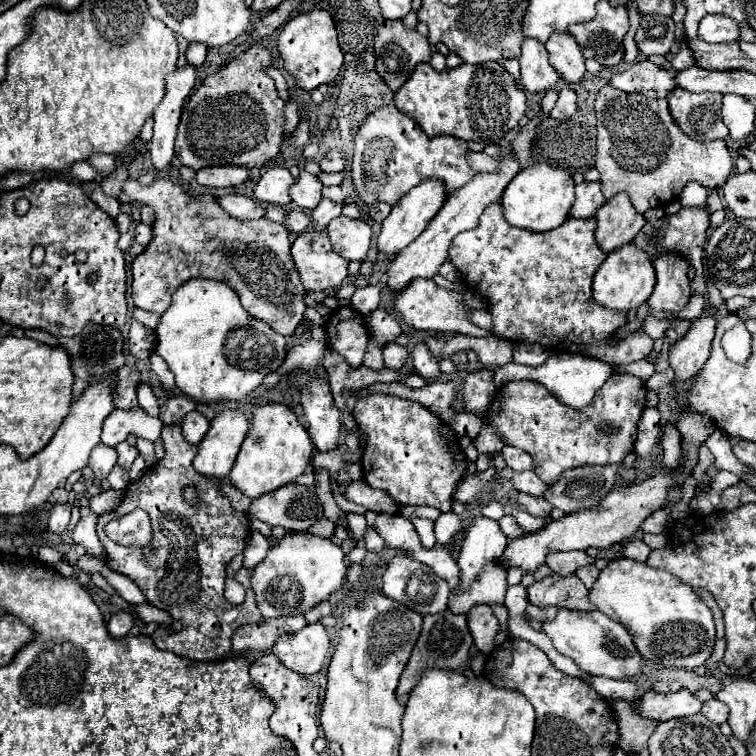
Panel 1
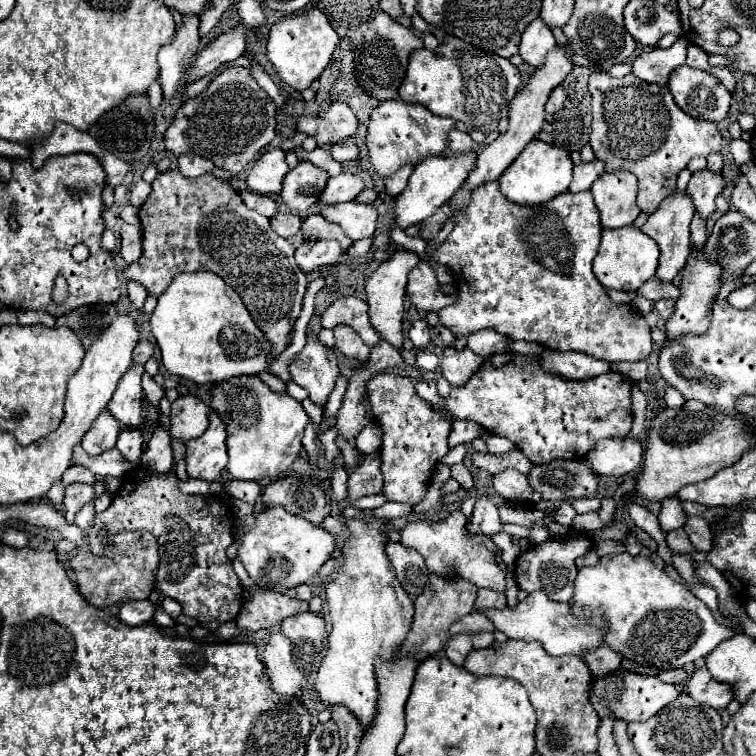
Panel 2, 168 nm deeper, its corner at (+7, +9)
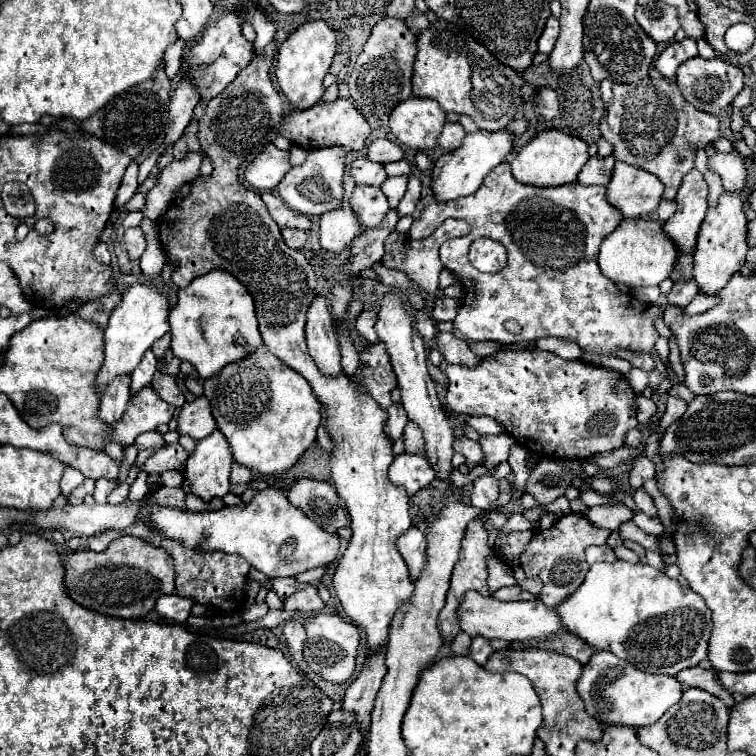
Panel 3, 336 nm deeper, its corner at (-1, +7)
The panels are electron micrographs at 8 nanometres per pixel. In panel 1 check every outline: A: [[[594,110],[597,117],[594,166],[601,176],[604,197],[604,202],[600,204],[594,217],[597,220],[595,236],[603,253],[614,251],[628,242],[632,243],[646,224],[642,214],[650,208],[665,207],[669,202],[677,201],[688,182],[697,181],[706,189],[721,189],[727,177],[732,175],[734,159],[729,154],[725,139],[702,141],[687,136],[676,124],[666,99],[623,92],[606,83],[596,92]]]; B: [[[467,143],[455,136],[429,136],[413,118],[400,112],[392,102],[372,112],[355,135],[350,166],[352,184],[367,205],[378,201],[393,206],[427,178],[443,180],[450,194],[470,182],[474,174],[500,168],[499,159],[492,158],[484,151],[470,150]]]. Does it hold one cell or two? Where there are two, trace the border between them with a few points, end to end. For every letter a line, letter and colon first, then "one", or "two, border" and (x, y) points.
A: two, border (604, 199), (611, 197), (618, 191), (623, 191), (629, 197), (634, 208), (641, 214)
B: two, border (468, 149), (465, 152), (466, 161), (476, 172)

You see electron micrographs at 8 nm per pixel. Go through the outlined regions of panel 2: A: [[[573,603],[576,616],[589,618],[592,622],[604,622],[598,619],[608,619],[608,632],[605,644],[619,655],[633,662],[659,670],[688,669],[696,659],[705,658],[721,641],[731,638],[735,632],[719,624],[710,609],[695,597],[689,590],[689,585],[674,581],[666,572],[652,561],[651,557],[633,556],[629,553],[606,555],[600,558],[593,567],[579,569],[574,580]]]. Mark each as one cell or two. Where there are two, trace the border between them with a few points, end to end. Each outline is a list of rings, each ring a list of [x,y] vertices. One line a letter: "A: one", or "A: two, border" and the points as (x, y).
A: one

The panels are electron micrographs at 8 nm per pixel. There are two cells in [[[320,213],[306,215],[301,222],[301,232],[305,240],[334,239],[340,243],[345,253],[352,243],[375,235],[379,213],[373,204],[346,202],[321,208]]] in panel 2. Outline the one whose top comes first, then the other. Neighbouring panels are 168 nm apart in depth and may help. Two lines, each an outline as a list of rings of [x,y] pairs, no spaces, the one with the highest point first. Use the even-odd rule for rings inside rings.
[[[346,202],[321,208],[322,217],[344,230],[352,242],[375,235],[379,213],[373,204]]]
[[[320,213],[306,215],[301,222],[301,232],[305,240],[334,239],[340,243],[345,253],[353,243],[350,238],[346,237],[342,228],[326,221]]]

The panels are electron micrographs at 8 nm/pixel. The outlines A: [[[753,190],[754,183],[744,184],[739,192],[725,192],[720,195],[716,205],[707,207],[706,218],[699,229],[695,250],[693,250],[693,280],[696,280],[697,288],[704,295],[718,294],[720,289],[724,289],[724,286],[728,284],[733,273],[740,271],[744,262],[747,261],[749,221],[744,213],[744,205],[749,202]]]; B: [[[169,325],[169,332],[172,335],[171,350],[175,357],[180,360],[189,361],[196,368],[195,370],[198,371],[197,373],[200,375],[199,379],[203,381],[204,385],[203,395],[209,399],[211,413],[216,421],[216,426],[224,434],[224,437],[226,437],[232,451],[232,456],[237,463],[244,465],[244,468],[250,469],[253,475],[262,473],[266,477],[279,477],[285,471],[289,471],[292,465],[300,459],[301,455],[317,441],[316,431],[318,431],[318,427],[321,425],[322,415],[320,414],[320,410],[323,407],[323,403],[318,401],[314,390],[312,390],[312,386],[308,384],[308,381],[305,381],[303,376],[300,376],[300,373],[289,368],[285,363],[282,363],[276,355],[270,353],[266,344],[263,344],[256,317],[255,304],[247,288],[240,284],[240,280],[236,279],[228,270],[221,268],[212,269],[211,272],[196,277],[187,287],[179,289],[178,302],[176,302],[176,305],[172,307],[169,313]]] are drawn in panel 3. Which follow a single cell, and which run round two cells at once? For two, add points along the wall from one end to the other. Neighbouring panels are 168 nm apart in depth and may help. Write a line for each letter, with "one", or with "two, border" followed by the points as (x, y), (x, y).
A: one
B: two, border (262, 344), (252, 352), (229, 362), (202, 380)

